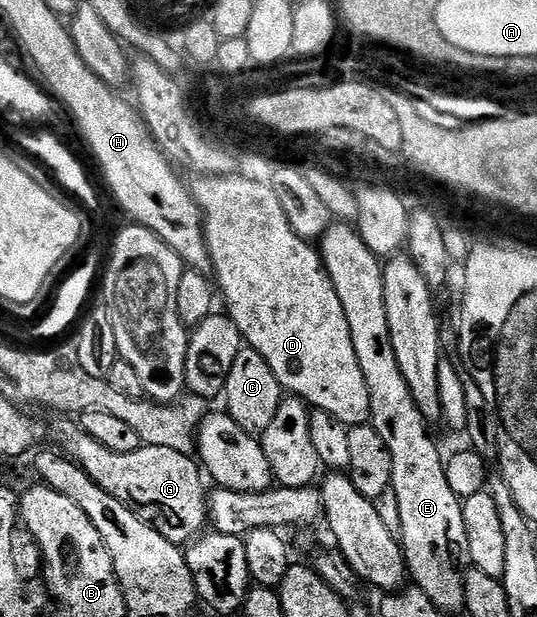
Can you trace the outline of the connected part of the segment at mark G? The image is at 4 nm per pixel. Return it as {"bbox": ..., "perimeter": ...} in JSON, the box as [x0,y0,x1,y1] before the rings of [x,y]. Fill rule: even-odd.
{"bbox":[58,421,208,545],"perimeter":[[[66,421],[59,429],[58,443],[61,454],[84,468],[91,481],[100,485],[104,493],[116,497],[120,505],[136,513],[136,517],[156,529],[160,537],[186,545],[203,534],[208,523],[208,495],[205,490],[202,492],[203,476],[199,464],[190,455],[160,445],[143,445],[132,453],[112,453],[98,441],[92,441],[92,437],[88,437],[74,421]]]}

